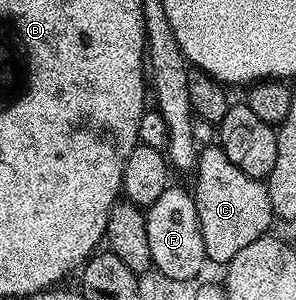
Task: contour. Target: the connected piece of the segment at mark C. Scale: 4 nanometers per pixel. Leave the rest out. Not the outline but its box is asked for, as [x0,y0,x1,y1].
[196,143,274,267]

